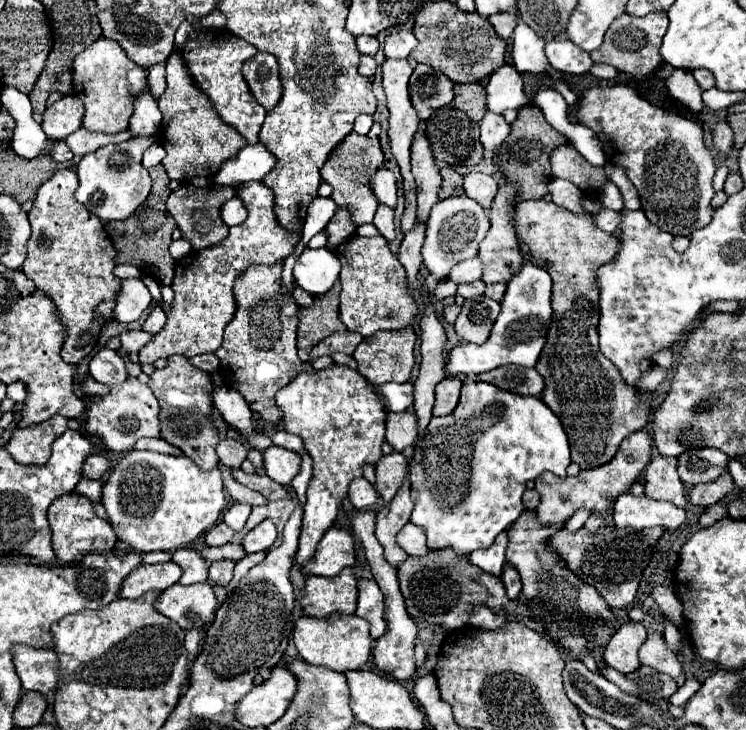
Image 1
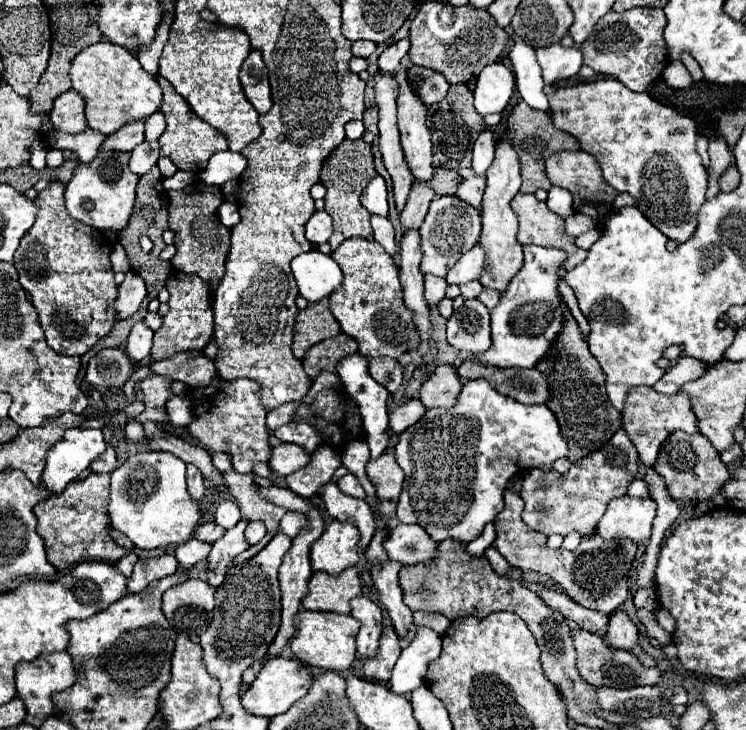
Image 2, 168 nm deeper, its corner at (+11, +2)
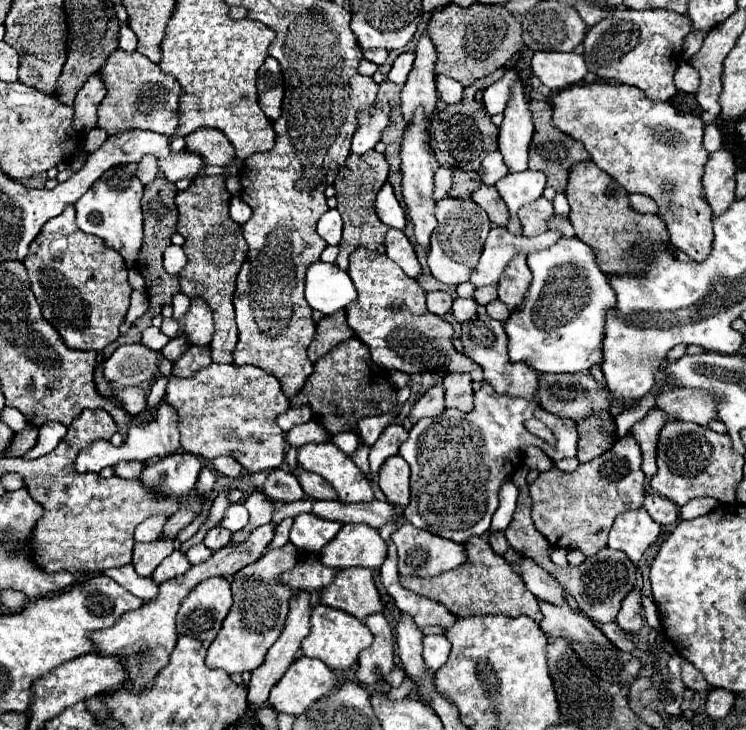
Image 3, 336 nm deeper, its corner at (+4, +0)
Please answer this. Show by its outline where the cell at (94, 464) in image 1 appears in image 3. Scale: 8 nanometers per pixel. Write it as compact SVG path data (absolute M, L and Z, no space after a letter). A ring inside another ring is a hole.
M122 460L122 462L114 464L112 468L114 468L114 474L120 476L120 478L138 478L144 464L142 462L132 462L132 460Z

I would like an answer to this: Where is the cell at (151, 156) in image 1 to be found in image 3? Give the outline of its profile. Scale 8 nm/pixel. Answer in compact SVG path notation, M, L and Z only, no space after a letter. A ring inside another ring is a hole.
M146 154L140 162L138 162L138 178L140 182L148 184L156 178L158 174L158 160L152 156L152 154Z

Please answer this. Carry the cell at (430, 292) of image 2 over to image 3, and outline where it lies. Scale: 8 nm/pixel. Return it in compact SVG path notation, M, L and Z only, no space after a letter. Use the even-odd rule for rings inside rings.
M440 290L428 292L428 296L426 296L426 306L428 306L428 310L430 310L432 314L444 316L444 314L450 310L450 306L452 306L452 296L450 296L448 292L440 292Z

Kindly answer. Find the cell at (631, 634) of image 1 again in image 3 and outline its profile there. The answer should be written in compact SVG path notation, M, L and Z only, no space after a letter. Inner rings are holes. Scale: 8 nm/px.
M632 590L632 594L628 594L622 602L622 608L618 612L618 626L628 632L628 634L636 634L642 628L642 616L640 616L640 600L642 600L642 592Z

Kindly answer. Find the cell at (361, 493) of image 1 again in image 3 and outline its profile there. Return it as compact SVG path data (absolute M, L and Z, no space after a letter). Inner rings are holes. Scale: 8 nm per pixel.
M332 442L300 446L298 464L300 468L320 474L326 482L330 482L336 488L340 502L350 504L350 502L374 500L368 478L352 462L352 458L348 458Z

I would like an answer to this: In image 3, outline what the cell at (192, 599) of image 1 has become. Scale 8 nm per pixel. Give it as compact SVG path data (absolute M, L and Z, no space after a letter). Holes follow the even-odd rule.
M226 578L200 582L180 604L176 628L180 636L212 642L232 606L232 592Z

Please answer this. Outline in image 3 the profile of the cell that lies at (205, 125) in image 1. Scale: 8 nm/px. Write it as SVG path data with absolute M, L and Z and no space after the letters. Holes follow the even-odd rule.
M198 128L188 134L184 150L198 154L204 166L224 166L236 156L230 140L216 128Z

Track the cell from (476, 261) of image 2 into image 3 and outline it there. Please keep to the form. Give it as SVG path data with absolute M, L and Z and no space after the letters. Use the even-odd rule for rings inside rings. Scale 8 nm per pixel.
M492 226L488 238L486 238L486 248L476 264L476 268L470 274L470 282L474 286L488 286L494 284L504 266L510 262L510 258L518 252L522 254L530 254L534 250L544 250L554 246L564 234L558 230L548 230L540 236L534 238L526 238L526 236L514 236L510 234L506 228L500 226Z

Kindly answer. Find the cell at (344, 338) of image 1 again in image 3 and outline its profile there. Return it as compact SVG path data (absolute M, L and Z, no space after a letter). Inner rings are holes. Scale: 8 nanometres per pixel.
M350 338L332 348L324 358L314 364L314 372L308 376L304 388L296 398L290 400L290 404L308 404L314 410L314 420L320 422L328 432L338 434L342 430L356 432L356 422L364 416L388 412L392 408L394 396L396 390L388 388L382 368L378 368L370 358L368 346L358 338ZM370 402L376 402L378 408L370 408Z

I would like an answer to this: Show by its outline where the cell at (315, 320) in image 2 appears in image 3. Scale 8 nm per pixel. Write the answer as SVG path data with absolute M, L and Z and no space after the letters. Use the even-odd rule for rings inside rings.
M344 310L332 314L332 316L324 316L316 324L316 336L314 336L312 344L308 346L308 358L312 362L316 362L328 350L332 350L334 346L338 346L340 342L344 342L344 340L348 340L352 336L354 336L354 330L346 324Z

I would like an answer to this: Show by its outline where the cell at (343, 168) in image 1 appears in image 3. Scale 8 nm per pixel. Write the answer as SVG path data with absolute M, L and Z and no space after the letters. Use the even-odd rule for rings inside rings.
M370 150L362 156L350 154L344 162L344 166L338 170L338 176L334 180L334 190L336 190L336 200L338 206L336 210L340 212L342 220L344 220L344 234L342 240L338 244L340 254L336 258L336 264L342 270L348 270L348 256L352 254L352 250L356 246L366 246L370 250L376 250L378 244L384 242L384 234L388 230L386 224L382 224L374 212L374 198L378 194L378 190L384 186L388 178L388 162L384 158L384 154Z

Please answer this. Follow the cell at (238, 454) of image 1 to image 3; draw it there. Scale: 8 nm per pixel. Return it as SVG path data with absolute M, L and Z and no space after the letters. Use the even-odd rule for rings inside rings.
M230 456L214 458L212 464L214 464L214 470L216 470L216 472L220 472L220 474L224 474L224 476L230 476L230 478L236 478L236 476L242 474L240 462L236 462L236 460L230 458Z

